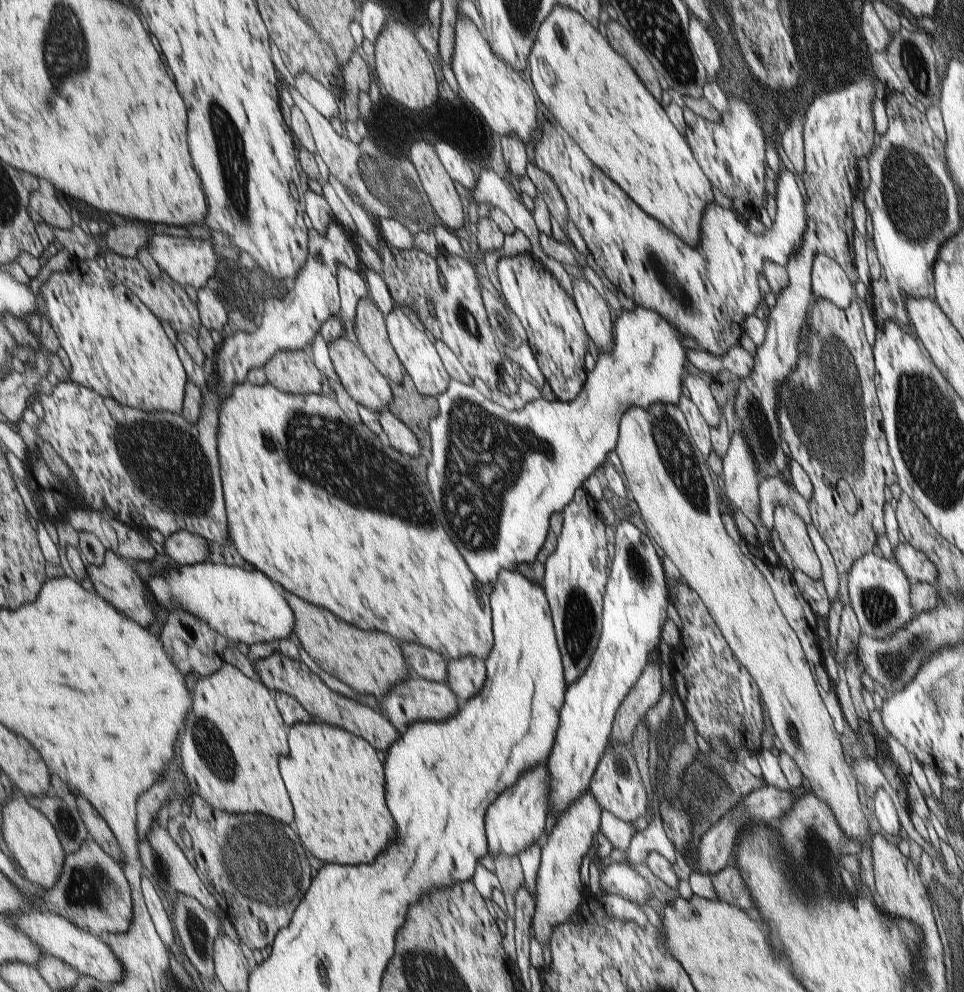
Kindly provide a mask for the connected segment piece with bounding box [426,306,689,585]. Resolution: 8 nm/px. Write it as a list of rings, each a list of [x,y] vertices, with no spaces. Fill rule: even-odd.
[[[637,306],[634,310],[622,310],[616,318],[614,348],[596,355],[594,368],[588,373],[588,380],[574,402],[549,402],[540,397],[527,402],[526,406],[508,411],[480,394],[474,386],[456,382],[454,378],[450,380],[448,390],[435,398],[440,412],[430,420],[432,460],[426,474],[430,474],[430,490],[442,496],[446,494],[444,486],[448,486],[448,474],[452,474],[446,500],[448,510],[444,510],[448,534],[480,582],[494,585],[502,572],[516,571],[518,564],[532,564],[537,560],[550,529],[550,516],[556,512],[564,513],[573,504],[578,486],[582,486],[616,446],[616,440],[620,440],[620,418],[628,406],[647,409],[657,403],[677,405],[681,401],[682,370],[689,355],[681,337],[681,330],[669,319],[657,311]],[[452,486],[456,486],[458,496],[470,492],[470,498],[458,502],[458,518]]]

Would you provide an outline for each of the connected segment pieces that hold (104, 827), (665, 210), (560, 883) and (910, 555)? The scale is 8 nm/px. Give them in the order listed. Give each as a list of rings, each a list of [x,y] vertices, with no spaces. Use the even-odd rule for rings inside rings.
[[[79,795],[77,796],[77,802],[79,803],[82,818],[84,818],[88,825],[91,837],[94,838],[110,856],[124,863],[124,850],[122,850],[116,834],[114,834],[114,831],[110,828],[110,824],[106,822],[106,818],[102,816],[102,813],[94,806],[94,803],[90,802],[89,798]]]
[[[558,5],[540,24],[530,56],[531,77],[538,96],[560,126],[564,127],[593,163],[605,171],[622,190],[686,243],[697,247],[701,241],[701,225],[708,206],[714,203],[712,186],[684,136],[674,128],[664,108],[644,84],[625,58],[622,58],[604,35],[577,10]]]
[[[588,791],[582,794],[582,800],[574,802],[566,814],[560,814],[554,827],[546,837],[546,844],[540,852],[540,868],[536,876],[536,906],[532,916],[531,930],[534,937],[544,948],[555,926],[570,922],[572,914],[577,914],[582,904],[584,885],[580,880],[580,868],[583,858],[593,848],[593,837],[600,832],[601,808],[594,795]]]
[[[899,543],[894,549],[893,556],[902,567],[902,570],[909,577],[909,581],[914,584],[924,582],[924,584],[935,584],[938,578],[936,566],[924,556],[924,552],[912,548],[908,543]]]

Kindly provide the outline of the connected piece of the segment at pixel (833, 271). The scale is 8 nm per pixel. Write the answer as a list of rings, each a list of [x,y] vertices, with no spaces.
[[[818,254],[814,258],[813,290],[815,299],[829,300],[840,310],[846,310],[846,306],[854,298],[852,284],[846,272],[838,266],[838,262],[826,254]]]

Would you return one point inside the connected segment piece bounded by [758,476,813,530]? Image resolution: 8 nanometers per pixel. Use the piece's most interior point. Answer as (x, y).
(773, 491)

